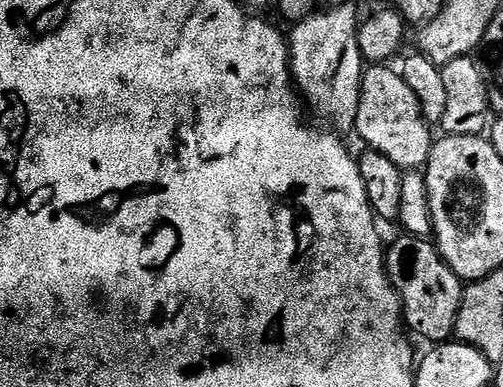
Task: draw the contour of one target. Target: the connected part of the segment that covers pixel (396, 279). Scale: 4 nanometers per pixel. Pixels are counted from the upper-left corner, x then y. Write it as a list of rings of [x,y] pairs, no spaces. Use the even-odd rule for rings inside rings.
[[[414,236],[402,237],[392,246],[390,243],[385,254],[385,265],[391,286],[398,292],[399,301],[403,303],[406,329],[412,335],[420,334],[427,344],[442,344],[454,335],[465,283],[439,255],[439,247],[434,241]]]

